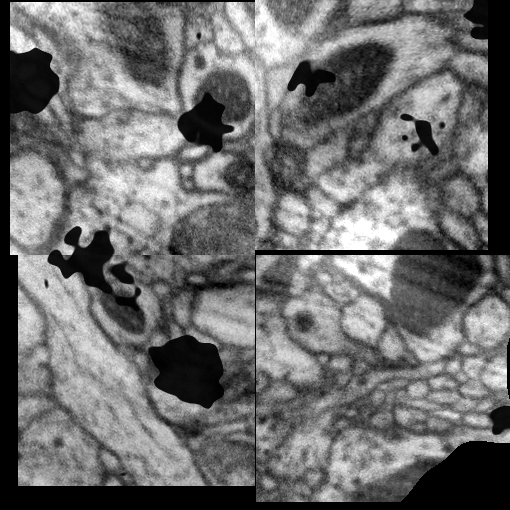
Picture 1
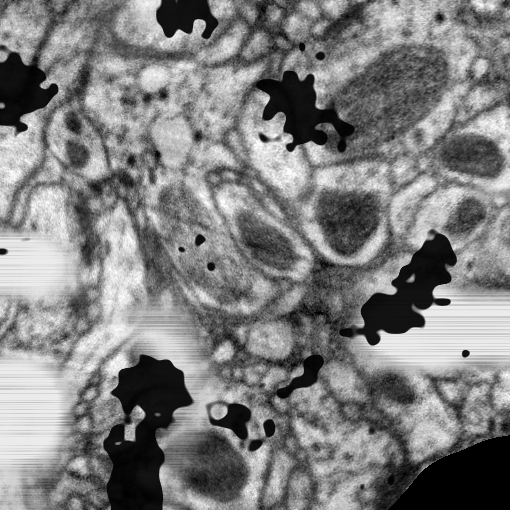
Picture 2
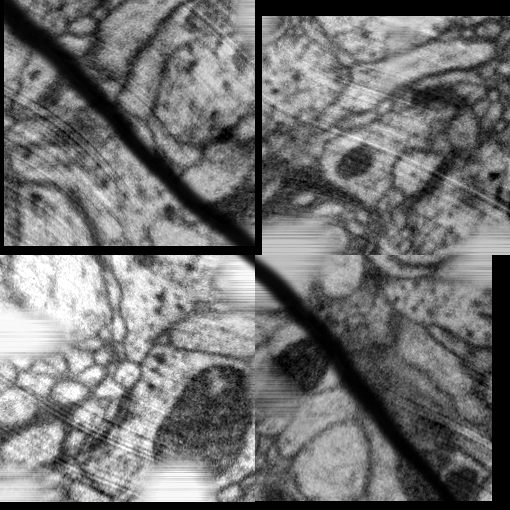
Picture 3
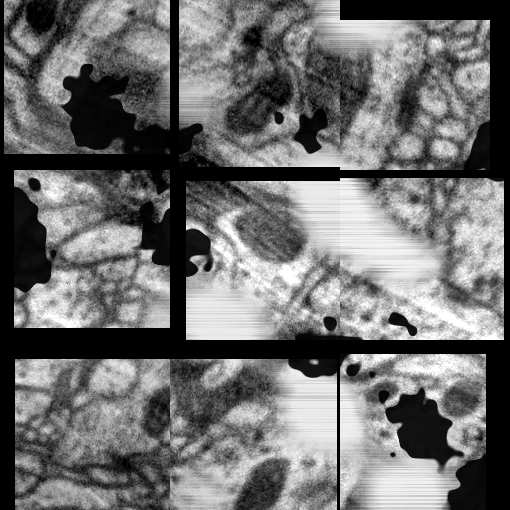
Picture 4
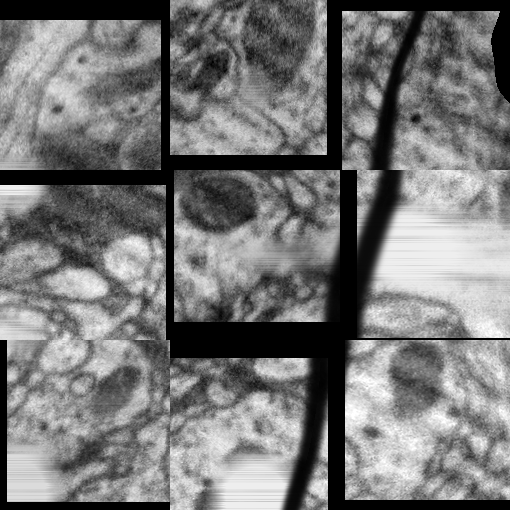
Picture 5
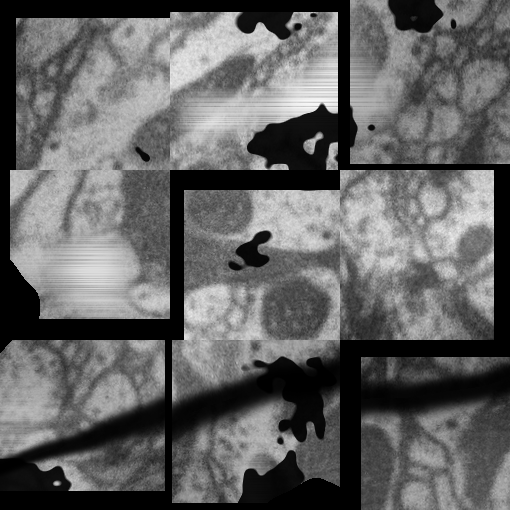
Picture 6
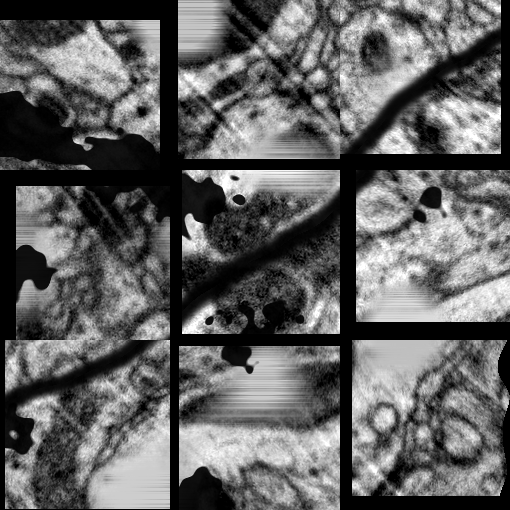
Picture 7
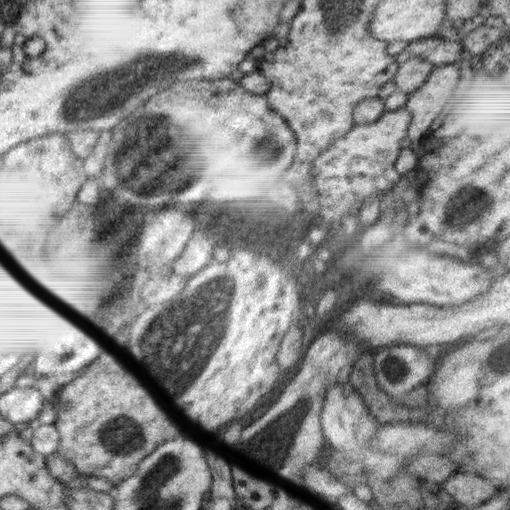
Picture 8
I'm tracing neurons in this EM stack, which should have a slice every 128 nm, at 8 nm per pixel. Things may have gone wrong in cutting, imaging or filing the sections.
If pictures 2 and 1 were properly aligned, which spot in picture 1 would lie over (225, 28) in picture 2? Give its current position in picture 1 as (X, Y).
(41, 155)

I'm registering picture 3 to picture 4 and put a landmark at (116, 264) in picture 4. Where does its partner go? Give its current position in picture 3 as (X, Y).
(419, 253)

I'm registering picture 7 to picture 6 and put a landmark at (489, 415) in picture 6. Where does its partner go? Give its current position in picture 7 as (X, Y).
(32, 40)

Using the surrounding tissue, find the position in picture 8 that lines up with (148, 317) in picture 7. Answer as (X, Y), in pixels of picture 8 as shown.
(315, 185)

